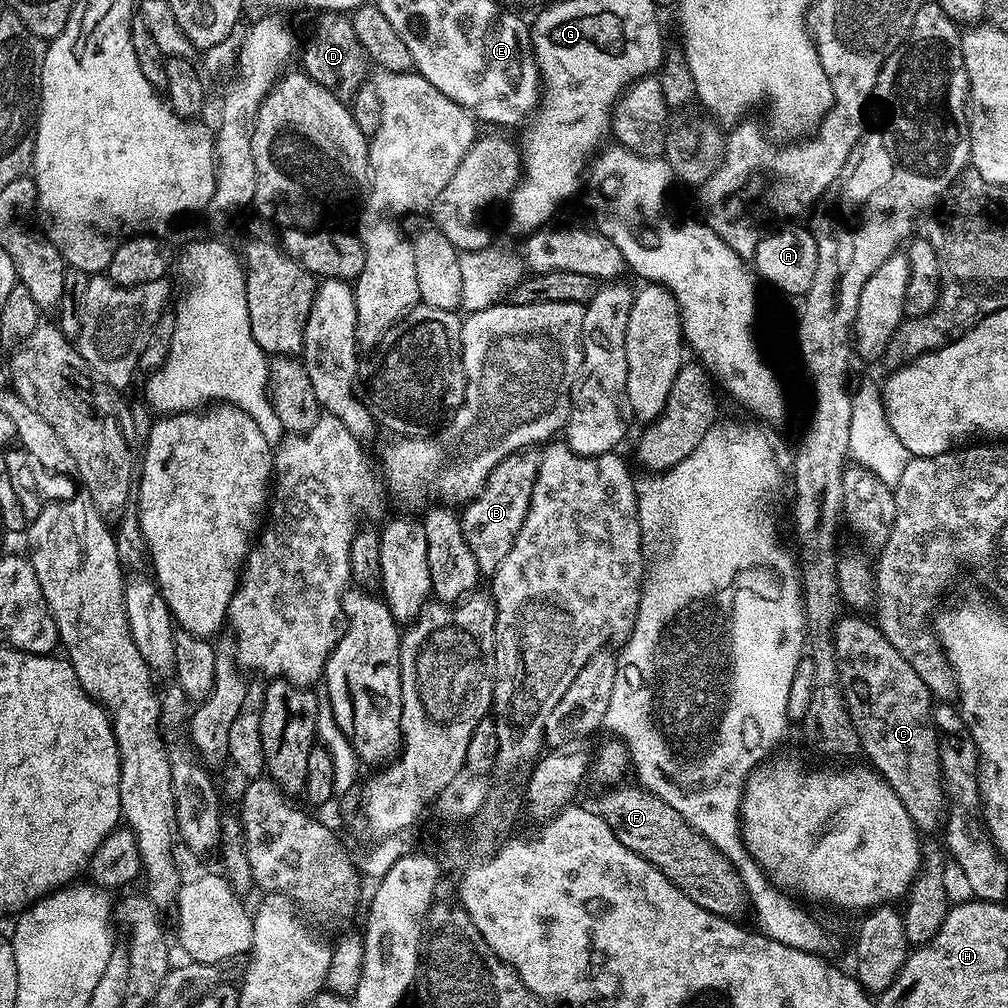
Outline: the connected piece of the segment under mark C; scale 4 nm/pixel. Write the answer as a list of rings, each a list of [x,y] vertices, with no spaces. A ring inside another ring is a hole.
[[[844,614],[837,620],[834,629],[834,641],[836,644],[836,665],[840,671],[840,685],[844,691],[844,701],[848,707],[850,718],[854,722],[854,726],[858,730],[858,738],[863,755],[868,755],[868,760],[873,769],[879,772],[881,777],[892,787],[894,794],[898,794],[898,798],[902,802],[902,806],[906,806],[906,814],[910,814],[912,823],[917,829],[941,827],[942,821],[946,816],[946,801],[944,798],[944,784],[940,781],[940,738],[935,726],[932,725],[932,706],[934,698],[921,677],[914,671],[914,666],[906,661],[906,658],[899,654],[898,650],[894,649],[888,639],[882,634],[882,630],[871,619],[863,620],[863,615],[860,614]]]

